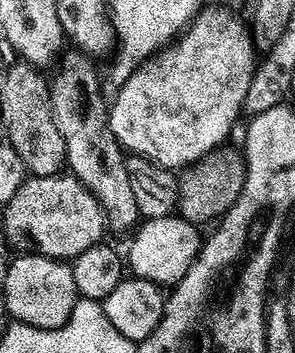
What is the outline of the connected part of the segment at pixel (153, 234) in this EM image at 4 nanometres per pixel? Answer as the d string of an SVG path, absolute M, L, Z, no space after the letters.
M179 213L144 219L135 228L136 236L128 247L128 255L126 251L127 270L138 279L161 285L175 285L178 281L182 281L182 277L186 277L190 265L200 251L202 242L200 231L201 228L197 224L191 223Z

